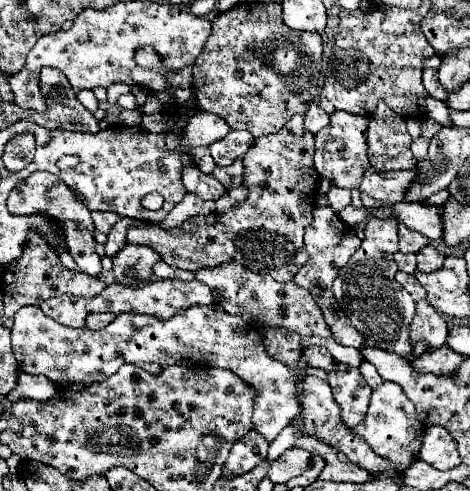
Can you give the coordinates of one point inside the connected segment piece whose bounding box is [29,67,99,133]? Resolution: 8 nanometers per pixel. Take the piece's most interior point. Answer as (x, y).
(63, 111)

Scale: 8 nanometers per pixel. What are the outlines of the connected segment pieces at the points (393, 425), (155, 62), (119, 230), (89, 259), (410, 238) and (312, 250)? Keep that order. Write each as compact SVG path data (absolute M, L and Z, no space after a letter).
M383 381L383 385L379 385L371 393L371 401L369 401L365 419L357 427L353 427L351 433L363 437L365 443L379 457L389 459L397 467L397 471L403 473L407 467L411 467L413 461L419 459L419 449L421 449L421 443L423 443L425 429L401 429L401 425L419 427L421 423L415 419L415 407L411 407L411 401L405 397L403 389L397 383Z
M139 47L135 53L135 61L143 67L159 67L159 63L161 63L159 55L151 47Z
M119 219L115 223L115 227L109 231L107 243L105 243L107 257L113 257L125 245L125 233L127 233L127 227L131 227L131 225L133 225L133 219Z
M35 171L31 173L27 179L23 179L21 183L17 183L13 187L13 191L9 193L7 199L7 207L11 213L15 215L29 215L29 213L49 213L55 219L61 221L63 231L67 235L67 251L71 253L73 261L81 267L83 273L97 277L101 273L101 259L95 253L95 227L91 221L91 213L87 211L87 207L83 207L83 203L79 203L79 199L75 199L75 193L55 175L51 175L49 171Z
M399 227L399 251L401 253L419 253L429 243L431 241L425 235L407 227Z
M315 207L313 209L313 221L311 225L305 227L305 249L309 253L307 263L295 273L295 283L299 283L301 287L305 287L319 303L325 323L331 327L333 337L339 345L353 345L355 349L361 349L365 345L365 337L351 325L351 321L345 315L337 315L335 309L335 297L331 291L331 285L335 281L337 271L341 269L341 265L345 265L349 261L349 257L359 249L361 239L357 235L353 235L345 223L339 219L339 215L331 209L331 207Z

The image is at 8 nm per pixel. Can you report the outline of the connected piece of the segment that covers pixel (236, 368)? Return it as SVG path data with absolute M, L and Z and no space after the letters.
M215 303L193 305L167 321L140 313L121 313L103 331L89 331L85 327L69 329L47 317L39 307L23 307L15 313L11 341L21 371L45 375L53 383L74 391L105 381L125 363L137 365L151 375L159 375L169 365L229 369L255 389L257 397L251 423L267 441L273 441L299 413L299 383L293 379L293 371L263 351L255 327L245 323L239 315L229 315Z

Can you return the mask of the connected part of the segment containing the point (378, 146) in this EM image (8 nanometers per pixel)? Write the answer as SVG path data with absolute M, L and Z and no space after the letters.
M379 101L367 127L369 165L379 173L413 169L417 159L413 157L409 145L411 135L407 133L405 119Z

